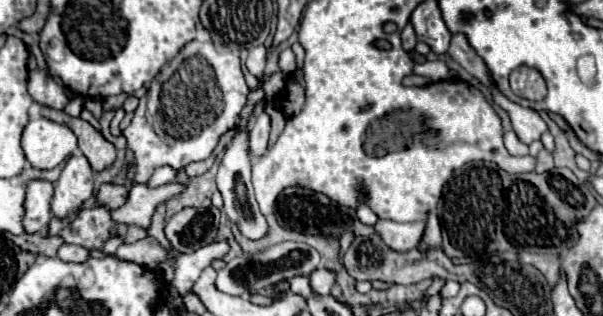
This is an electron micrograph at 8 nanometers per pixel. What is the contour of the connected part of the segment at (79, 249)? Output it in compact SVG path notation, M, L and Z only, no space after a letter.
M61 244L57 250L57 256L65 262L85 262L89 258L89 252L83 246L71 246L71 244Z

